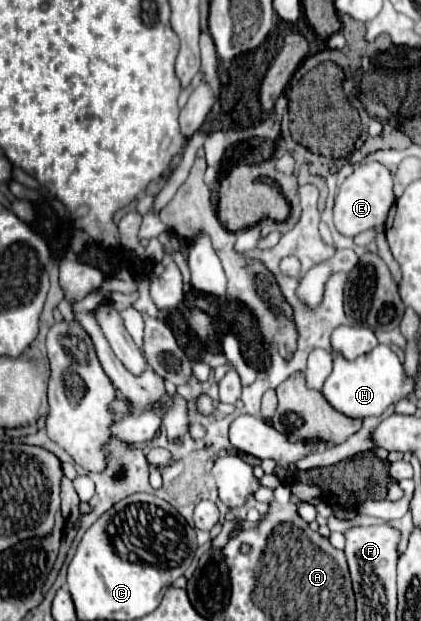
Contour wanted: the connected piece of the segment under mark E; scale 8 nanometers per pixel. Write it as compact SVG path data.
M365 161L355 167L355 171L343 181L343 185L339 189L339 195L337 195L335 207L333 207L335 227L339 233L343 233L347 237L355 237L361 231L381 227L381 225L385 225L387 213L393 203L395 203L393 177L391 177L389 169L377 161Z

